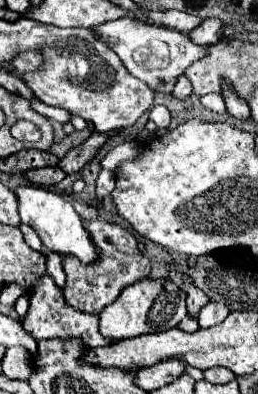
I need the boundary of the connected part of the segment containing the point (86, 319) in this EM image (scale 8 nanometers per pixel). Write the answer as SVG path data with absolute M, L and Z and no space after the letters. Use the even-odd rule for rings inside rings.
M45 272L41 276L41 280L37 280L37 286L31 292L31 306L27 310L27 314L21 320L23 328L33 336L33 338L83 338L89 346L97 348L97 346L105 346L113 340L103 338L99 334L99 316L97 314L87 314L87 312L79 312L73 306L69 306L63 298L61 288L55 284L55 280Z

